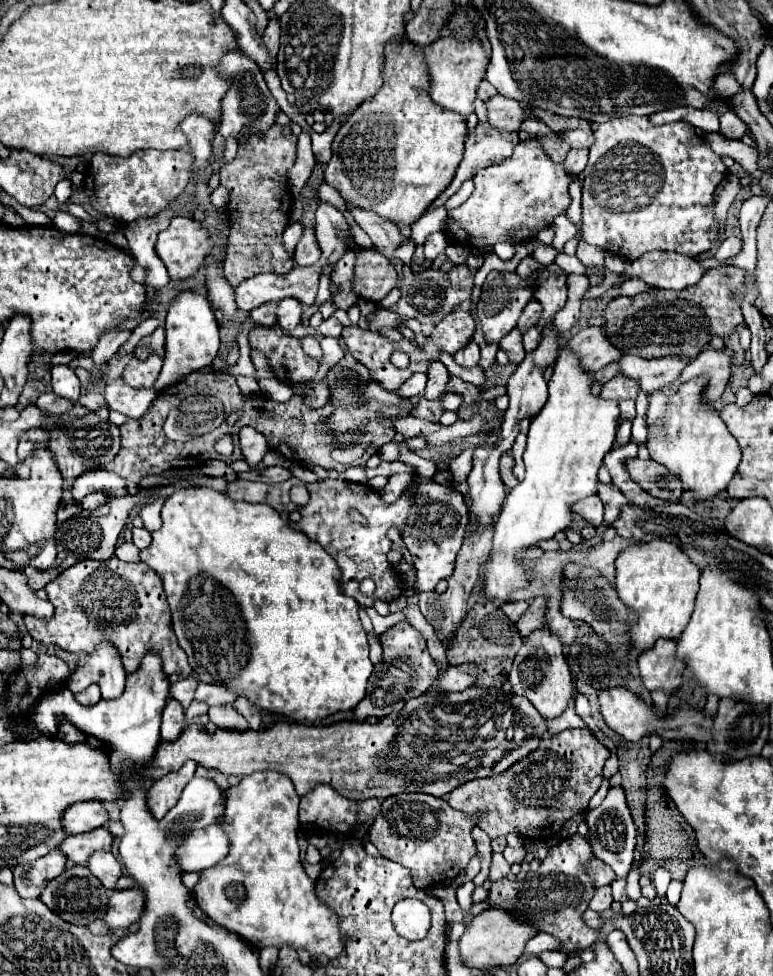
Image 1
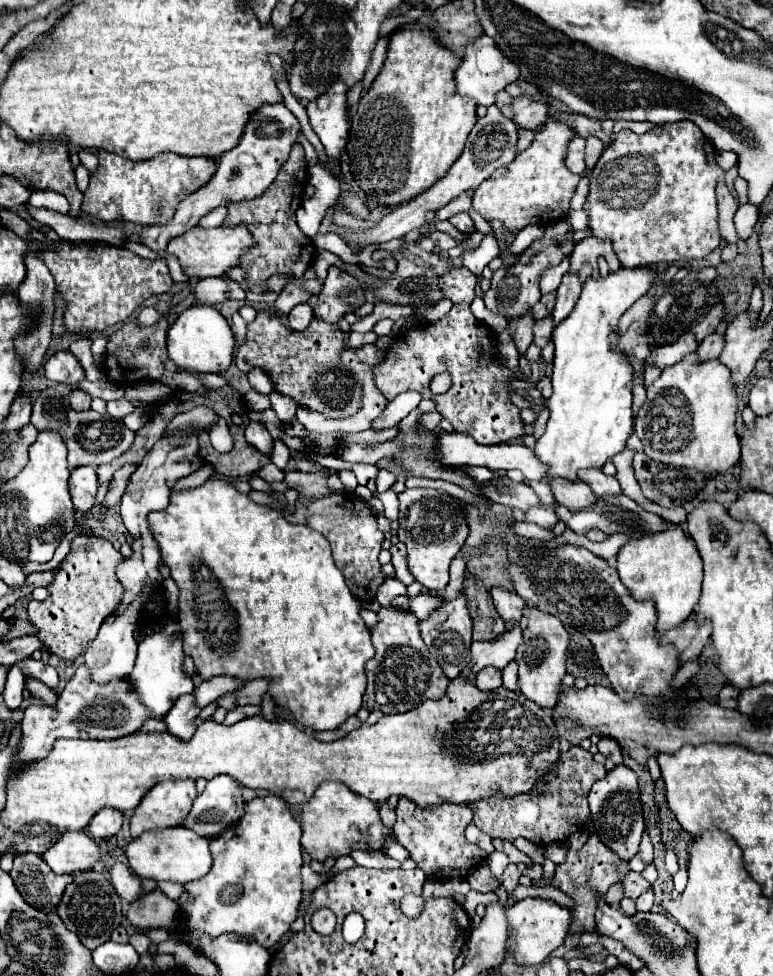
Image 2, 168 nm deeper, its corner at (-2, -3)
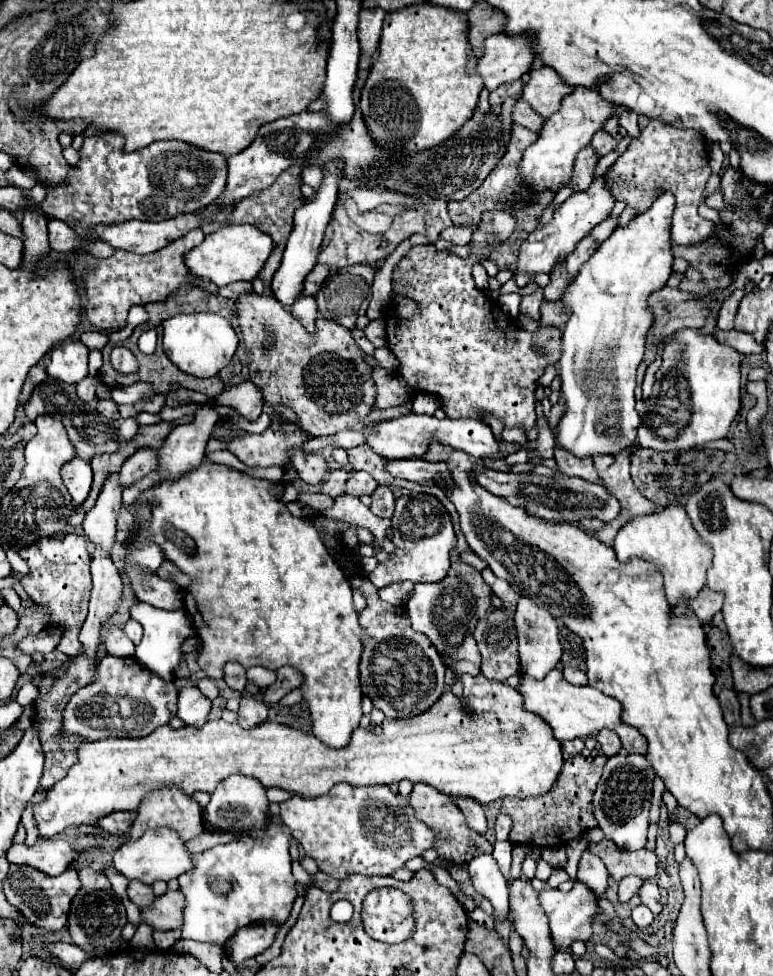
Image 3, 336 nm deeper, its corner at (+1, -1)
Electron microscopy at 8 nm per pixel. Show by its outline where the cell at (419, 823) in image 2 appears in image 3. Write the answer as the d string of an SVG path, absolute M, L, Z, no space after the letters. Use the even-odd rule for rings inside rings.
M414 785L410 799L408 799L410 807L414 809L414 815L418 821L430 825L430 829L434 831L434 849L440 853L440 857L448 863L454 865L464 865L470 863L470 859L474 859L478 853L492 853L492 845L486 841L486 837L474 833L472 829L466 829L466 819L462 817L462 811L458 809L458 805L454 805L454 801L450 801L450 797L442 797L442 793L434 793L434 789L430 789L430 785Z

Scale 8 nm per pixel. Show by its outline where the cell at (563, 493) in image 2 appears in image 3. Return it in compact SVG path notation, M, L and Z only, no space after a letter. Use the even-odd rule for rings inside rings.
M404 415L398 419L388 419L376 423L376 433L370 437L368 445L382 457L388 459L422 459L428 453L428 447L432 441L440 441L446 447L460 449L470 457L476 459L498 459L502 453L498 449L498 439L492 435L488 425L482 425L482 421L454 421L454 419L436 419L430 415Z

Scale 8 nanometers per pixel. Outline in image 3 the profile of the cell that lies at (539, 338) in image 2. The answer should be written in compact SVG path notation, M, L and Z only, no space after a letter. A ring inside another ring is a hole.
M544 301L540 307L540 315L542 315L540 325L562 329L562 325L566 323L566 315L560 309L562 309L560 301Z

